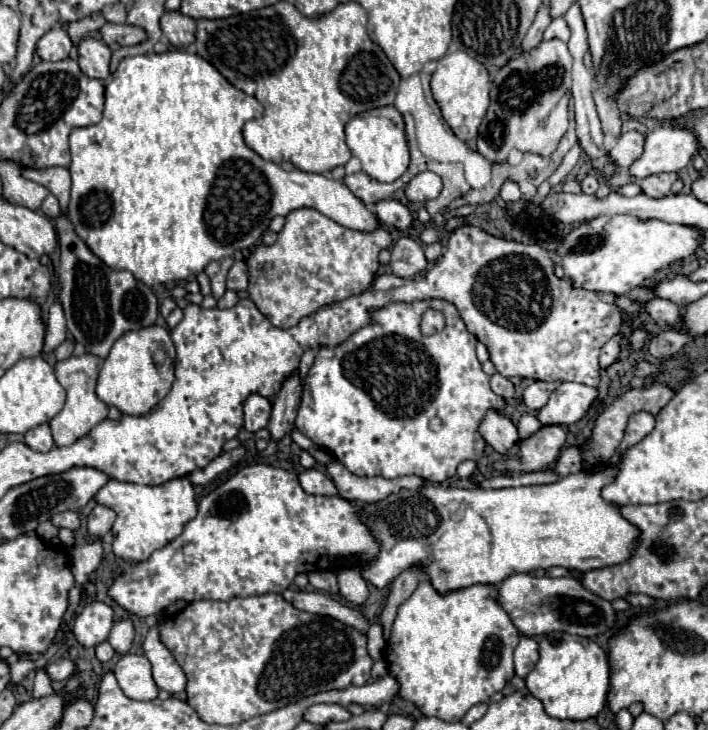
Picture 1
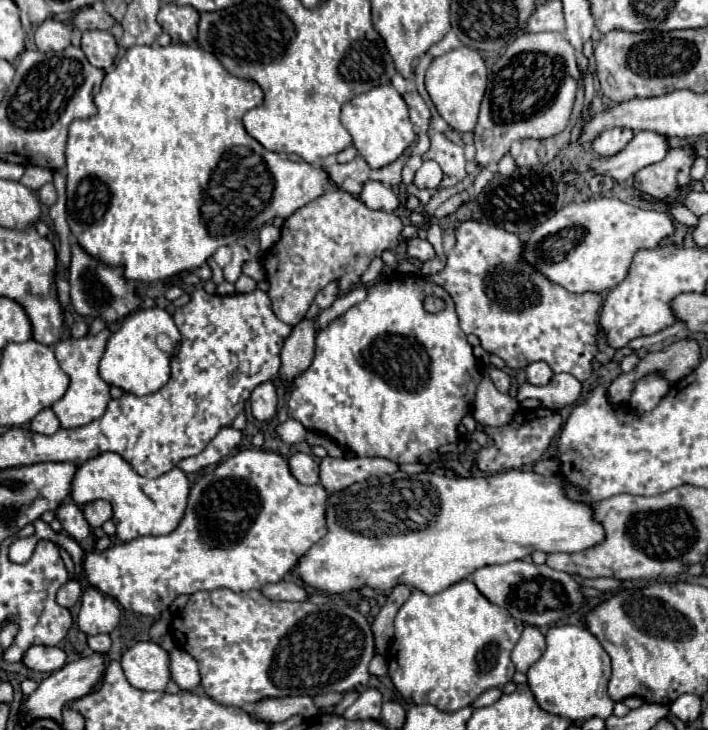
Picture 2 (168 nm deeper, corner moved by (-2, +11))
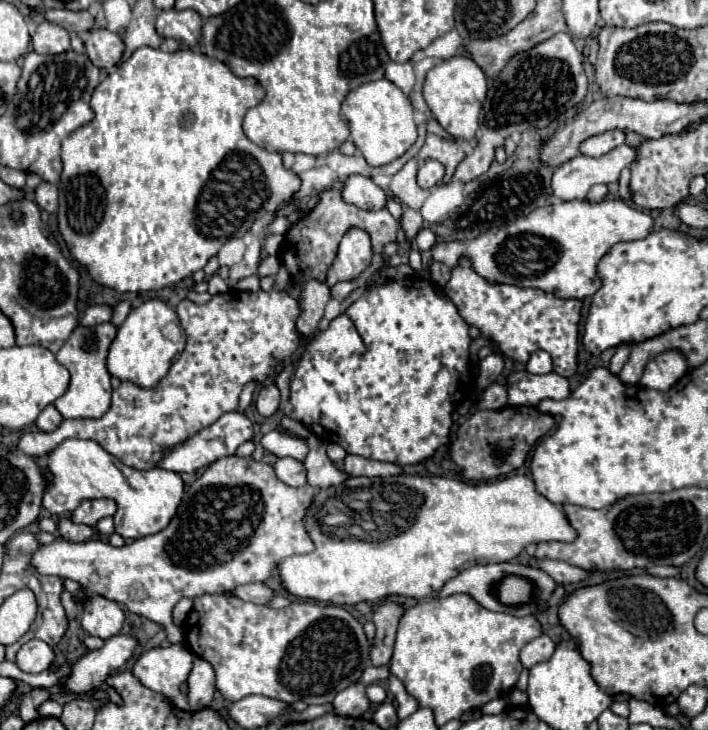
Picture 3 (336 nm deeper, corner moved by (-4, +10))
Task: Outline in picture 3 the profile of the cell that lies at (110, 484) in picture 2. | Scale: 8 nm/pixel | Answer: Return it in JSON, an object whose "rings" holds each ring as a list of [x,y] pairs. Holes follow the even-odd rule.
{"rings":[[[65,440],[45,458],[37,458],[37,462],[45,466],[55,478],[53,486],[43,496],[43,506],[49,510],[49,514],[71,514],[83,500],[115,500],[115,532],[121,534],[125,540],[137,540],[161,532],[175,516],[185,490],[179,474],[157,468],[127,468],[93,440]]]}

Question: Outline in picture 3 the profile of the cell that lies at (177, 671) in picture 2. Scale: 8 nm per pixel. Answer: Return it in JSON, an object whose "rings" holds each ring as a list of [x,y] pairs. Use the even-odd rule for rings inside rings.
{"rings":[[[203,658],[193,660],[193,668],[189,672],[187,686],[189,686],[187,700],[189,700],[191,712],[207,708],[211,704],[211,698],[215,692],[215,672],[207,660],[203,660]]]}

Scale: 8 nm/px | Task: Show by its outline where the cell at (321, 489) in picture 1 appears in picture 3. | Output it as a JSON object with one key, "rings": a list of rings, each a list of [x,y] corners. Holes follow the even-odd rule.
{"rings":[[[279,458],[275,464],[275,474],[279,480],[283,480],[287,486],[293,486],[293,488],[307,484],[305,466],[295,458]]]}

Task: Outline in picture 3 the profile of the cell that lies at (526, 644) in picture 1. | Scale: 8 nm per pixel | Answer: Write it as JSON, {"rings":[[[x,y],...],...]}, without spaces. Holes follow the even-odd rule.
{"rings":[[[541,634],[541,636],[533,638],[531,642],[527,642],[521,648],[519,658],[521,658],[523,668],[531,668],[531,666],[535,666],[539,662],[549,660],[551,654],[553,654],[553,650],[555,650],[555,642],[547,634]]]}

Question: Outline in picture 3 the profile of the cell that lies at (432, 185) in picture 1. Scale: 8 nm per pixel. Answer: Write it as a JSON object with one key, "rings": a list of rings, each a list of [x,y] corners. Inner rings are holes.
{"rings":[[[427,160],[421,168],[419,168],[419,174],[417,174],[417,184],[421,188],[433,188],[441,182],[445,174],[445,168],[443,164],[439,164],[437,160]]]}

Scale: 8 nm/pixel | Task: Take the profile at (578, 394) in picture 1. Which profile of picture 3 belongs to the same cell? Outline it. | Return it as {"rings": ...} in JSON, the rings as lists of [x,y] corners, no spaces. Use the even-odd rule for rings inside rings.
{"rings":[[[515,372],[507,380],[507,394],[509,406],[537,406],[545,398],[563,400],[571,394],[567,378],[549,372],[543,376],[535,376],[529,372]],[[511,378],[519,378],[511,384]]]}

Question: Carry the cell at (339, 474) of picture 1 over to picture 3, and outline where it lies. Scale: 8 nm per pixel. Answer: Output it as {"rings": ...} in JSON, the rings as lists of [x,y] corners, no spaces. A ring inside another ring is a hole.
{"rings":[[[309,436],[307,444],[309,444],[309,454],[303,460],[303,464],[307,468],[307,482],[311,486],[315,486],[315,488],[331,488],[331,486],[339,486],[341,482],[351,478],[347,472],[339,470],[327,458],[325,442],[321,442],[321,438]]]}

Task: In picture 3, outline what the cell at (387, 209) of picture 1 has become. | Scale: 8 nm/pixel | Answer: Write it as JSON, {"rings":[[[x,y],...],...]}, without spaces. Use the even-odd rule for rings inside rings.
{"rings":[[[349,176],[343,186],[343,200],[363,210],[381,210],[387,206],[387,192],[371,178]]]}

